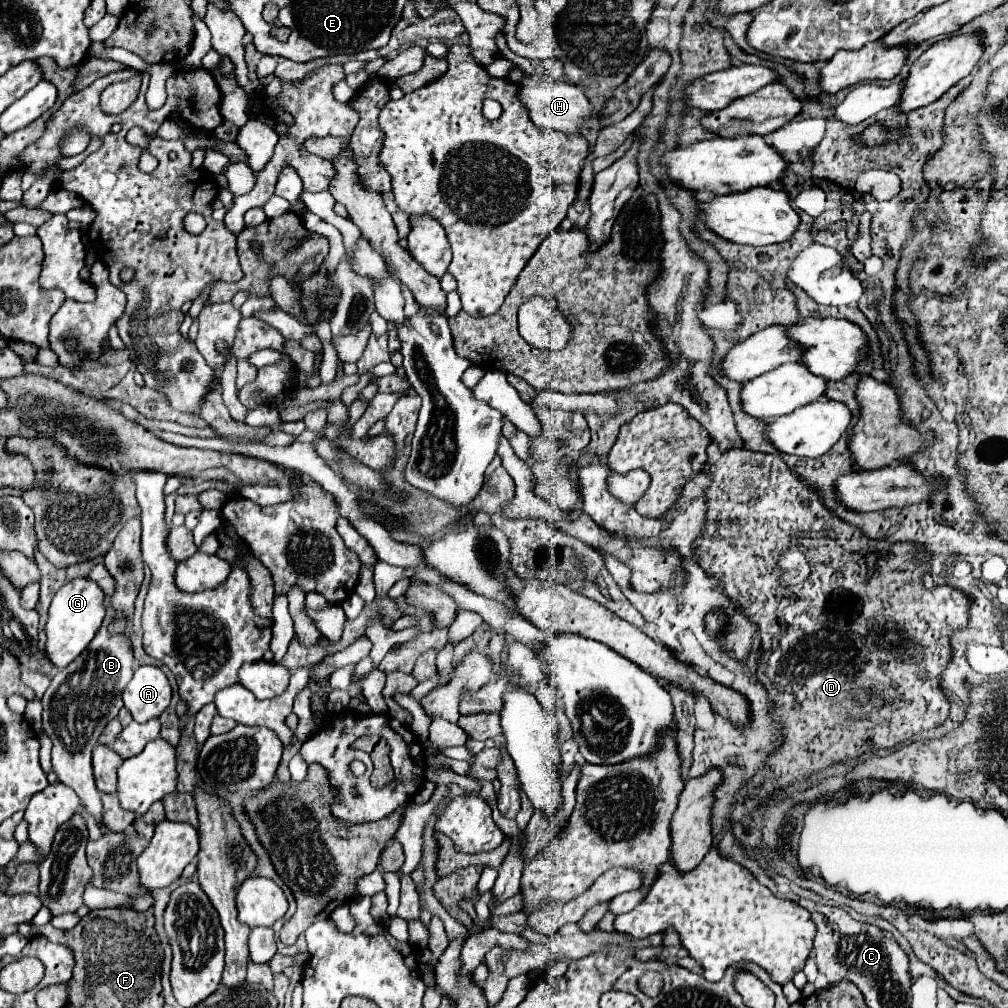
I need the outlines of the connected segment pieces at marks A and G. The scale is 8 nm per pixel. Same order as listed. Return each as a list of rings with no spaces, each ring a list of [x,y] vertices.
[[[137,666],[131,682],[123,692],[125,708],[137,722],[159,718],[161,712],[171,704],[173,690],[159,666]]]
[[[75,578],[59,588],[59,592],[55,594],[55,598],[51,602],[49,620],[45,624],[45,632],[47,632],[45,650],[47,650],[49,660],[57,668],[63,668],[69,662],[73,662],[95,638],[95,634],[101,628],[103,618],[105,618],[103,602],[105,602],[103,590],[89,578]]]

